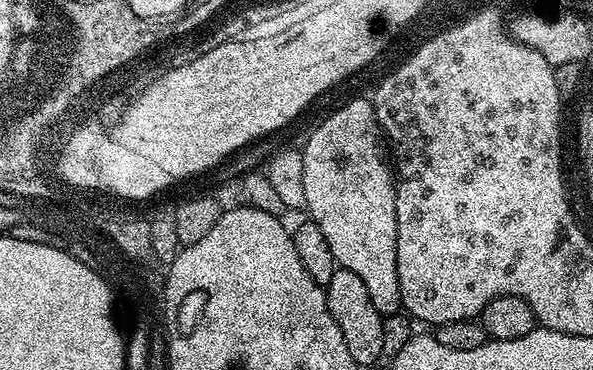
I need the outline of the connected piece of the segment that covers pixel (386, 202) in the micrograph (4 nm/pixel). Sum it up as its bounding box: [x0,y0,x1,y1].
[301,97,402,316]

